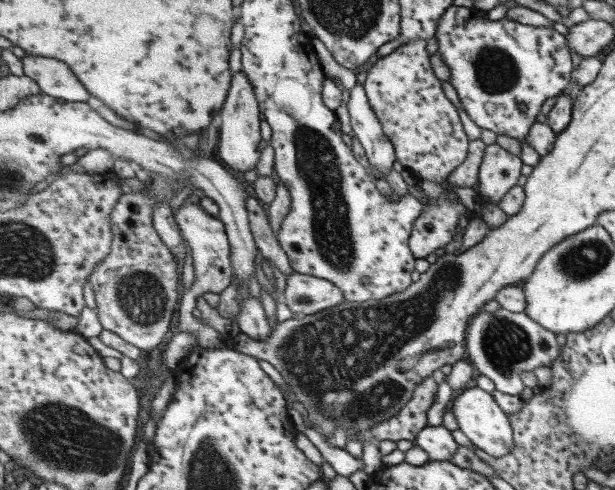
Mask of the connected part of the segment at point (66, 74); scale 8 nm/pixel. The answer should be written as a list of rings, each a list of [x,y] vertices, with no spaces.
[[[43,56],[23,60],[26,75],[32,77],[44,93],[65,102],[89,102],[91,93],[64,61]]]

